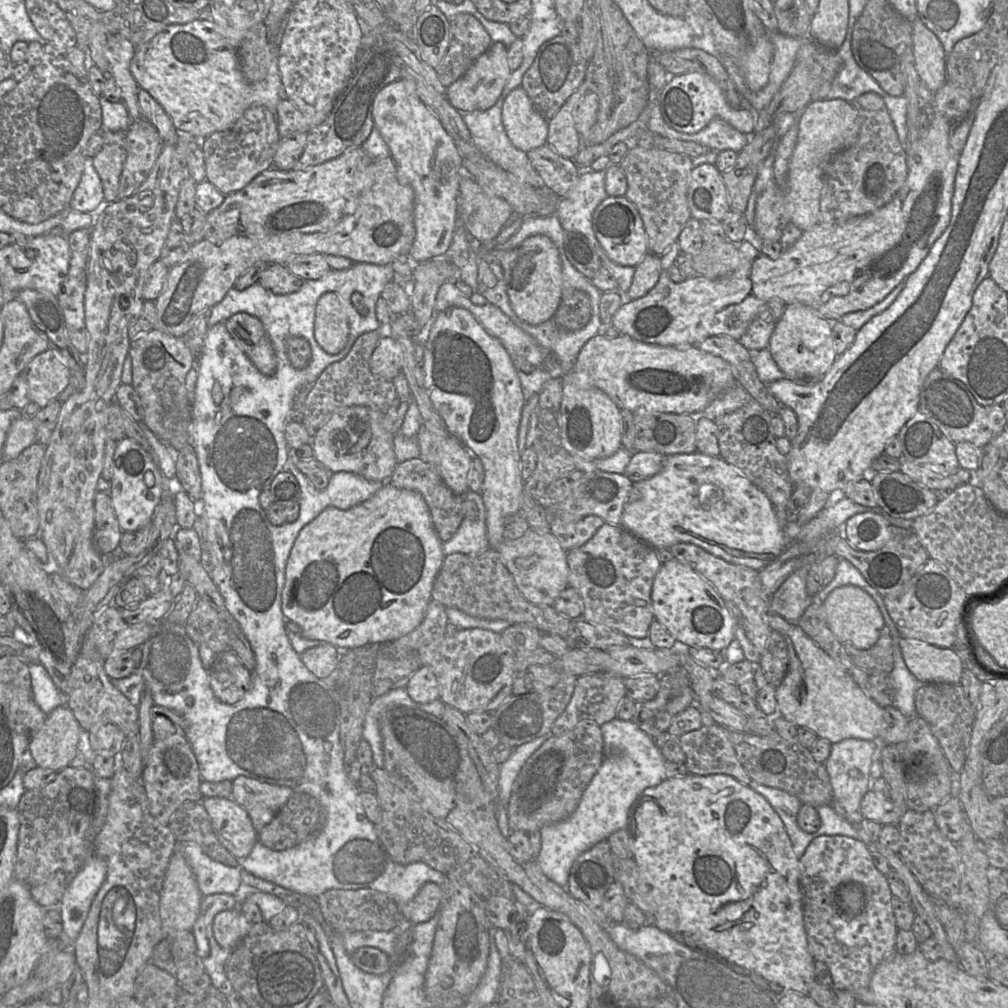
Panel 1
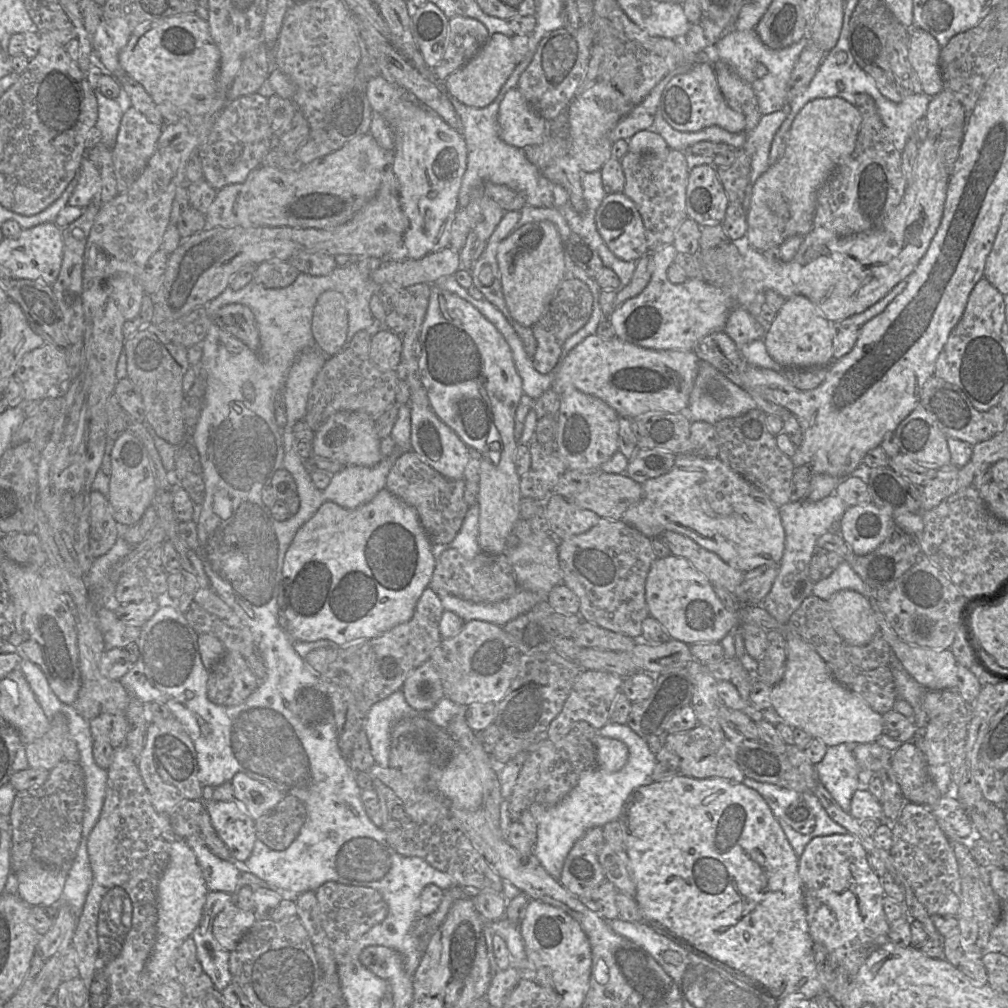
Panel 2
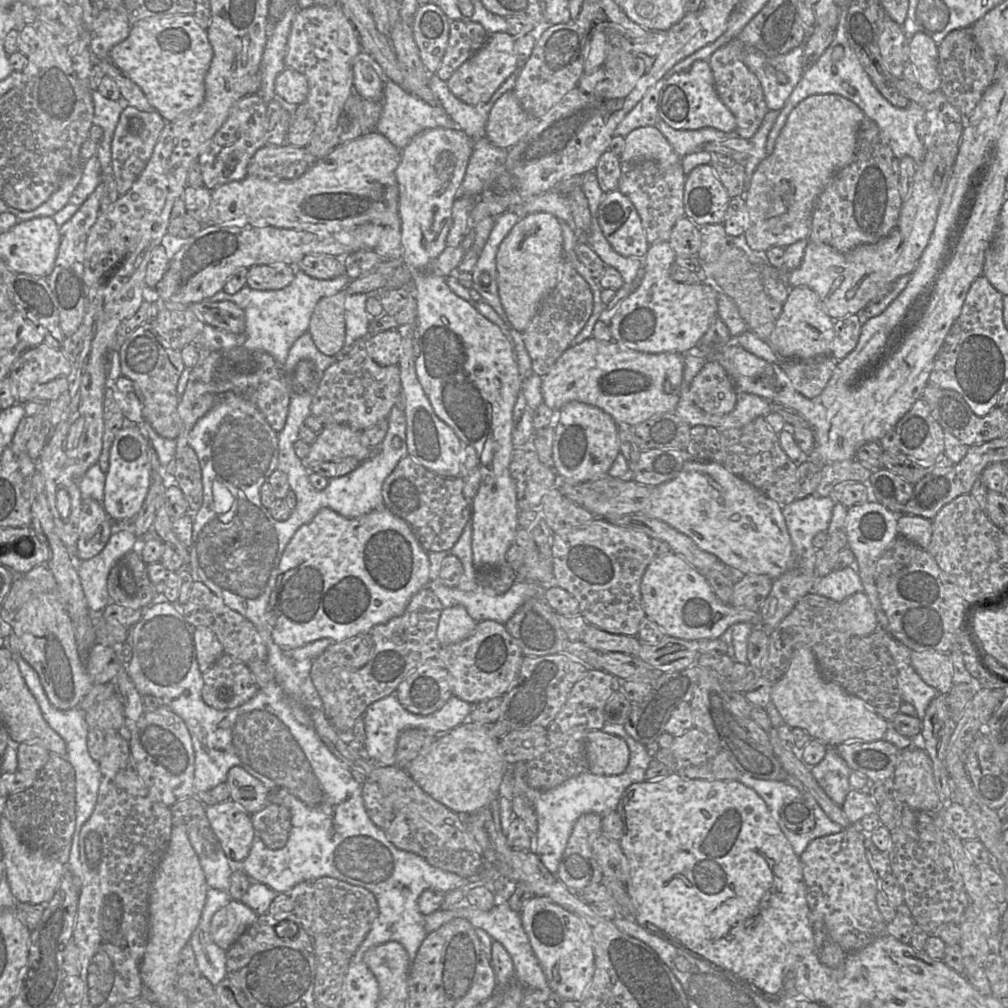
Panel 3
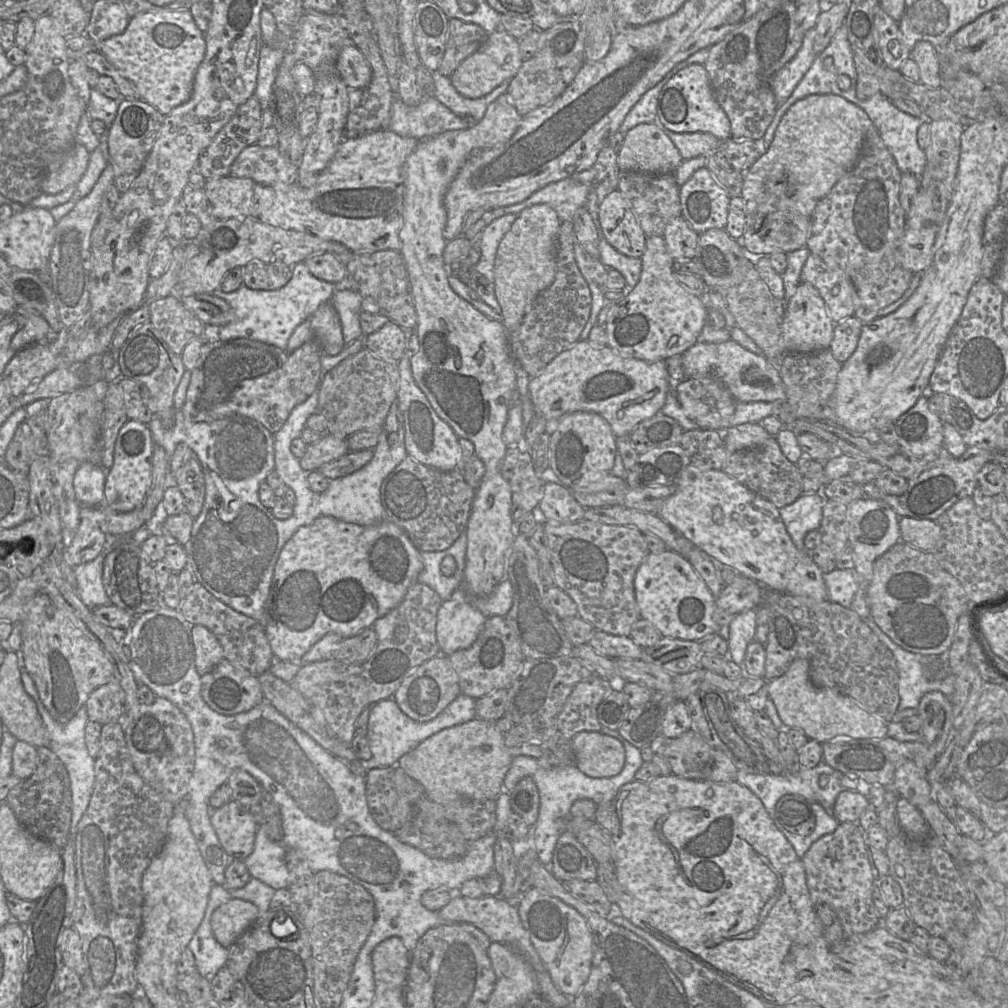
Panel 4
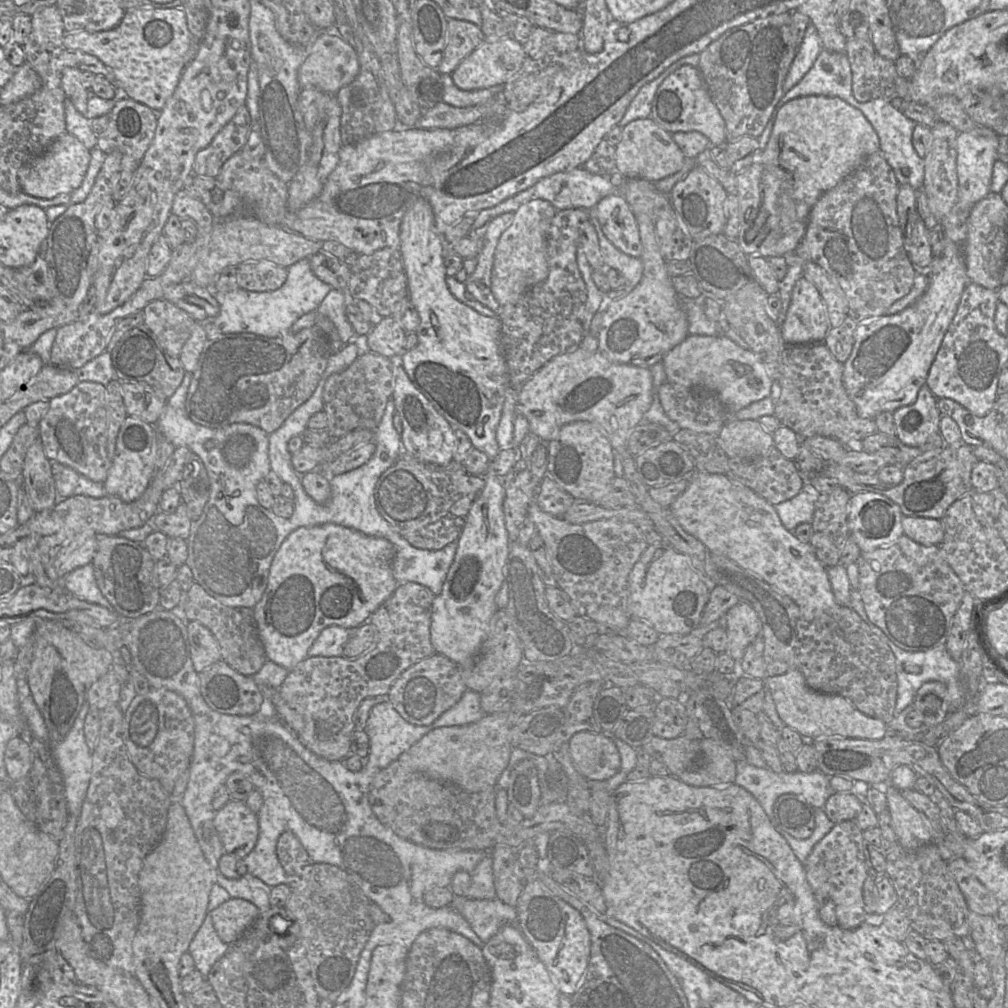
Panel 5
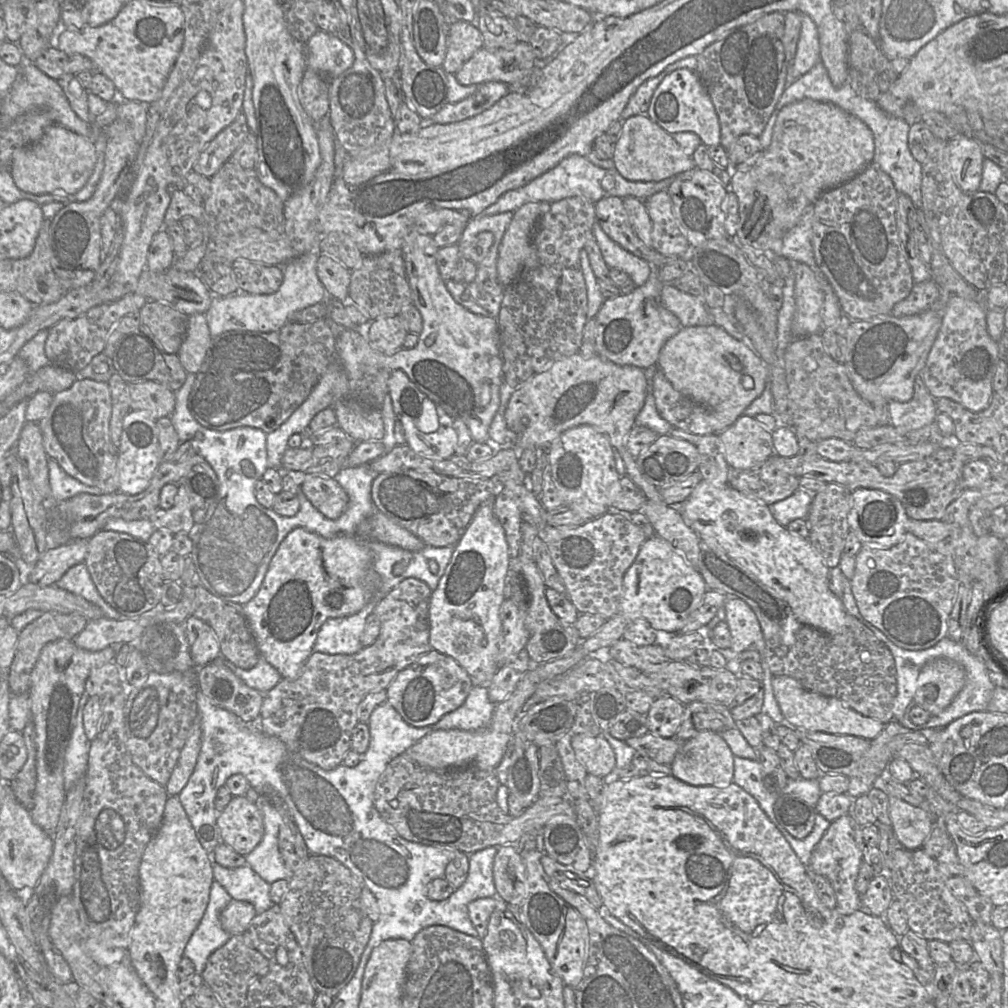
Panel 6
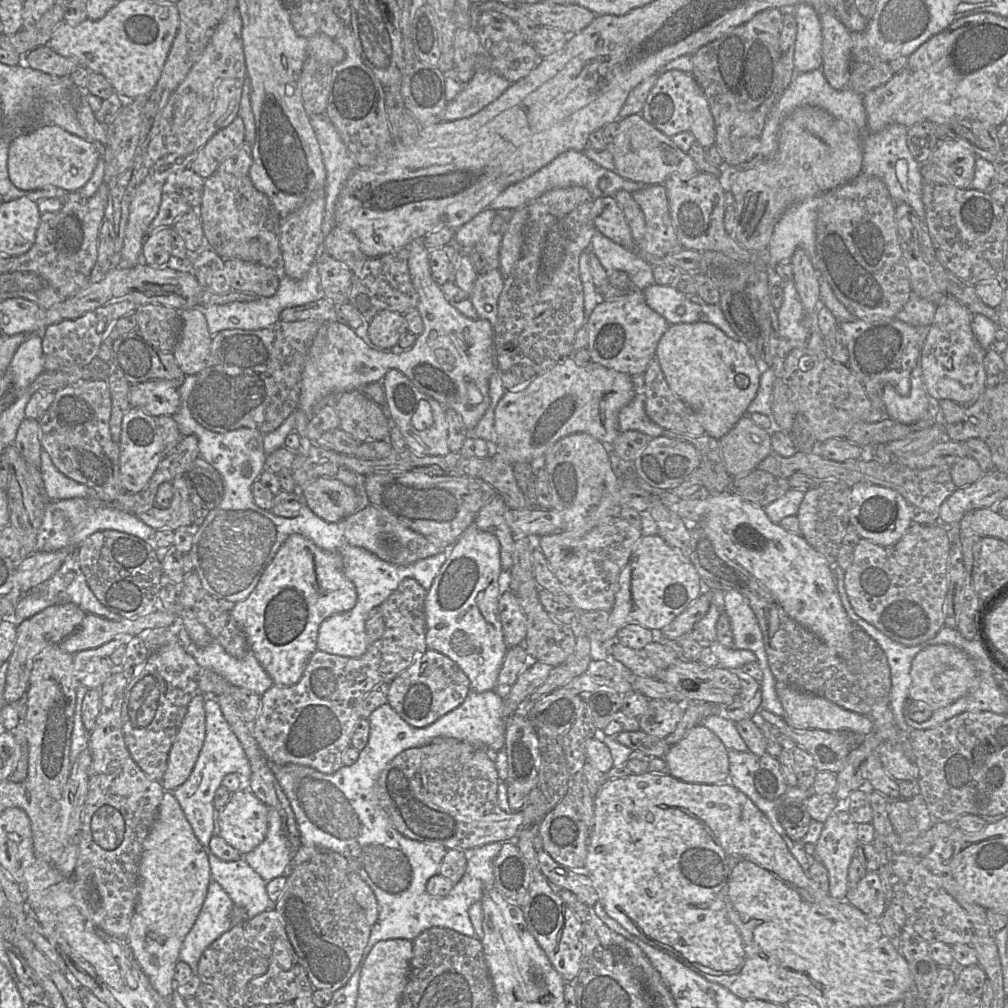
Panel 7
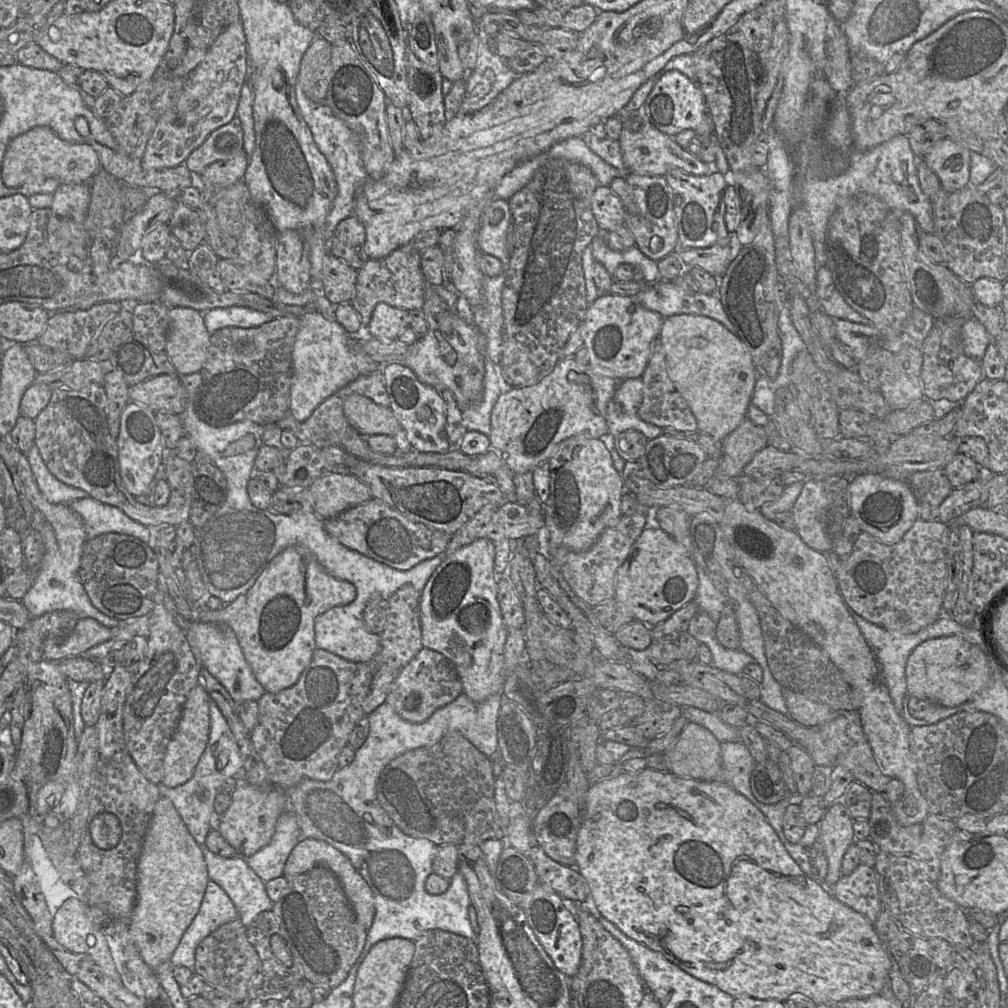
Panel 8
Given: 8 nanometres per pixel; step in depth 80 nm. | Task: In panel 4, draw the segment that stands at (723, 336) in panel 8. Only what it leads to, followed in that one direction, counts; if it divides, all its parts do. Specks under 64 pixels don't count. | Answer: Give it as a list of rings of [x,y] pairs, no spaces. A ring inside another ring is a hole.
[[[732,339],[722,343],[695,343],[681,355],[681,366],[684,379],[716,376],[737,402],[783,403],[786,400],[779,367],[773,365],[764,355],[755,354]]]

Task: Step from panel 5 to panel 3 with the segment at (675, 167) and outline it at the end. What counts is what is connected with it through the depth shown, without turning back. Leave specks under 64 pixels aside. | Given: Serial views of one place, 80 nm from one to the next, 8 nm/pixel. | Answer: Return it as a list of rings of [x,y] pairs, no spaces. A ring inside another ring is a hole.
[[[655,126],[637,128],[624,139],[625,146],[619,156],[621,163],[652,160],[661,165],[670,165],[681,159]]]

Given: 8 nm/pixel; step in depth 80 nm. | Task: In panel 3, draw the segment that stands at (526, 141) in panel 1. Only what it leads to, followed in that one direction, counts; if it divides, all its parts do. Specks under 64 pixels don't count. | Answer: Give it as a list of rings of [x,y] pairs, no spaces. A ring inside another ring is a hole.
[[[513,91],[503,94],[490,110],[486,135],[491,143],[509,149],[516,145],[535,124],[520,105]]]

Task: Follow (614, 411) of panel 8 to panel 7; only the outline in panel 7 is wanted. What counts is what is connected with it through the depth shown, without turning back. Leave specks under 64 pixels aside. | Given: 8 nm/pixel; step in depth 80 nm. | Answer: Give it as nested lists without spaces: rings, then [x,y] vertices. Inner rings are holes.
[[[644,375],[632,376],[632,383],[635,396],[618,415],[619,431],[636,430],[650,438],[661,436],[664,429],[653,422],[645,412]]]

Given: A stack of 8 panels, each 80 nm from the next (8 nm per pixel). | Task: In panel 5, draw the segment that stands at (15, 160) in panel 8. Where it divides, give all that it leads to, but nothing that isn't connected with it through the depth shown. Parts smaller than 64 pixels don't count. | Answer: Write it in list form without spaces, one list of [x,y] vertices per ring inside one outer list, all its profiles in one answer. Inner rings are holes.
[[[68,132],[60,135],[39,157],[22,166],[18,180],[24,193],[36,198],[52,199],[60,194],[71,194],[83,182],[91,154],[82,142]]]

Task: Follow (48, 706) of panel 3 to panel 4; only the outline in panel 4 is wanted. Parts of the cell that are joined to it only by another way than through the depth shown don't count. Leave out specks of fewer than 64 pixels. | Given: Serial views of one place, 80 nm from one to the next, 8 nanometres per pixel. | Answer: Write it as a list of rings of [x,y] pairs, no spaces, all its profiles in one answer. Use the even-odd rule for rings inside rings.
[[[17,652],[17,654],[19,668],[21,670],[21,680],[24,689],[36,703],[39,715],[49,735],[49,748],[63,762],[68,771],[71,791],[71,827],[77,827],[83,814],[87,810],[95,784],[95,759],[92,758],[88,753],[85,742],[85,728],[87,722],[89,721],[86,706],[83,705],[74,715],[74,717],[66,724],[60,724],[56,722],[51,717],[44,704],[41,702],[35,683],[24,668],[21,652]]]

